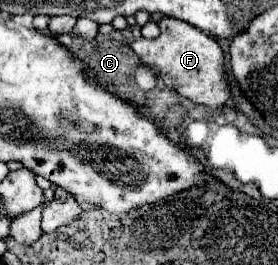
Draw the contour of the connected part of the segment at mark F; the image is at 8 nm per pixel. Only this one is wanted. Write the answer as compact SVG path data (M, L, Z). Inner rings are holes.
M162 18L158 38L134 40L130 42L130 48L138 54L144 66L156 70L164 84L184 98L190 98L196 104L206 104L210 108L222 108L230 98L228 82L224 78L224 52L220 44L188 22Z

